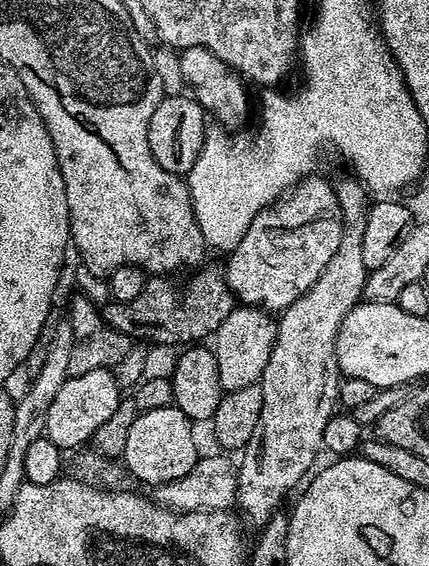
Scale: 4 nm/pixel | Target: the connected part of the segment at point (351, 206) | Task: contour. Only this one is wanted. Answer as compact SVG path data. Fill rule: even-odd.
M355 178L335 181L334 187L342 214L342 238L338 242L338 250L334 250L334 258L326 262L326 270L322 270L318 282L314 282L314 286L310 286L310 290L306 290L302 298L298 298L279 313L274 350L270 354L270 362L266 362L266 370L259 382L262 390L262 418L258 418L258 430L254 430L254 438L250 438L248 445L242 449L241 456L244 457L238 460L236 504L244 511L243 519L248 519L250 523L256 524L255 526L263 526L271 518L272 513L277 511L281 507L280 503L287 498L288 491L313 471L312 463L315 462L316 455L321 455L326 422L334 415L335 408L332 407L337 407L342 379L336 361L338 330L348 311L361 303L364 283L368 280L370 269L362 259L362 238L366 235L370 193Z

